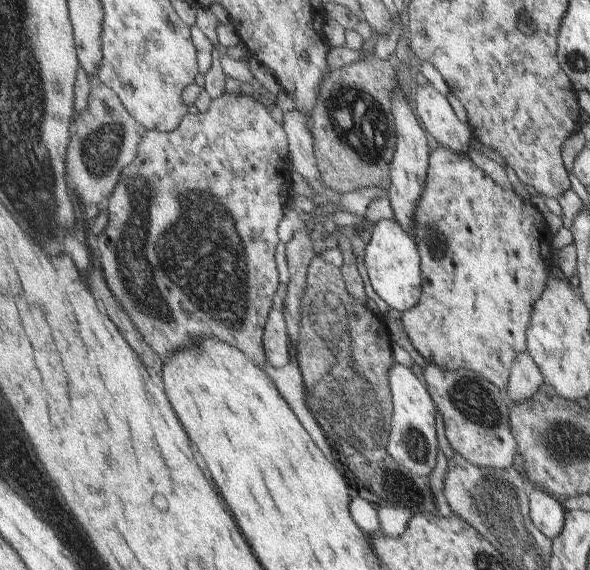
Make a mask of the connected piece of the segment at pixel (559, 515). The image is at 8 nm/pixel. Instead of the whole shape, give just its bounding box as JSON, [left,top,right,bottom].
[529,490,565,540]

